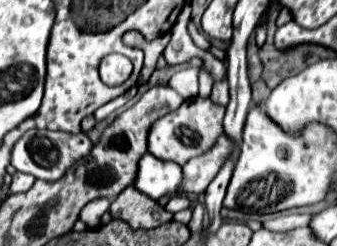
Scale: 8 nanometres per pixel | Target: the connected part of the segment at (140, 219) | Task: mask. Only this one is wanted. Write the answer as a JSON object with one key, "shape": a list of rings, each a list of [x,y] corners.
{"shape":[[[128,186],[110,206],[110,214],[128,222],[134,230],[136,228],[158,228],[172,220],[172,214],[160,206],[156,200],[150,200],[138,188]]]}

